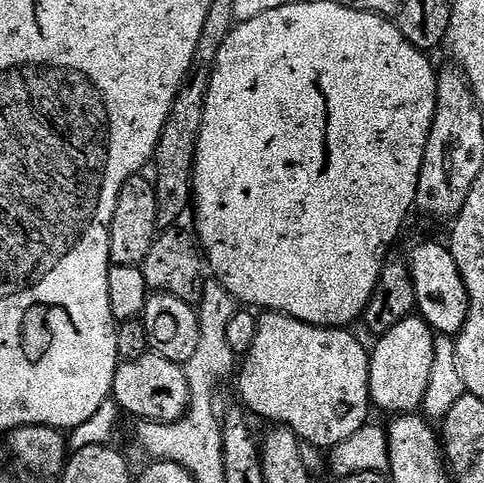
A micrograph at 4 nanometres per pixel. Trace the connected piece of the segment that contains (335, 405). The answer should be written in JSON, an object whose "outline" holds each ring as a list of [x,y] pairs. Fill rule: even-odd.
{"outline":[[[264,314],[258,320],[252,347],[237,371],[239,395],[244,403],[242,406],[252,416],[255,414],[268,419],[268,424],[288,427],[312,448],[332,449],[353,436],[369,423],[367,414],[373,411],[373,404],[369,389],[371,357],[368,348],[363,348],[362,341],[351,333],[342,327],[314,327],[297,321],[291,315]]]}

